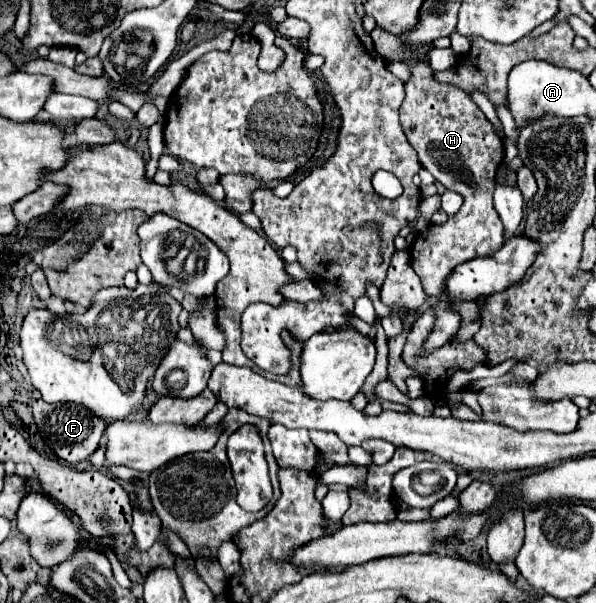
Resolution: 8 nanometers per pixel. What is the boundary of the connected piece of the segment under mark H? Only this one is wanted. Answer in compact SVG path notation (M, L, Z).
M422 46L412 48L414 56L418 58L418 66L410 66L412 78L406 82L406 98L404 98L402 108L400 108L400 124L402 124L402 130L404 130L410 146L418 152L420 164L438 182L442 182L442 186L446 186L452 192L458 192L464 198L462 208L454 216L450 216L446 224L428 226L426 232L416 234L414 244L410 246L412 268L420 276L426 296L436 298L436 296L440 296L440 290L446 282L446 276L454 270L456 264L468 262L468 260L478 258L478 256L492 256L504 244L504 238L502 238L504 226L502 226L500 216L498 216L498 212L494 210L494 204L492 204L492 194L494 194L494 188L496 188L494 176L496 176L496 168L504 160L504 144L494 134L494 128L488 122L488 118L484 116L484 112L472 102L472 98L466 92L462 92L460 88L454 88L450 84L436 84L432 80L434 72L428 66L428 58L426 58L424 52L420 52L420 48Z

